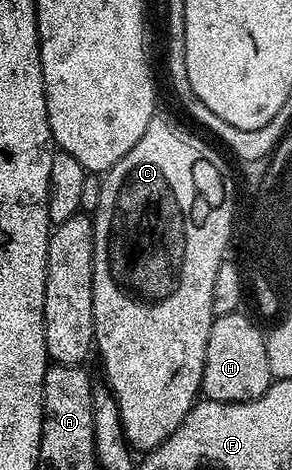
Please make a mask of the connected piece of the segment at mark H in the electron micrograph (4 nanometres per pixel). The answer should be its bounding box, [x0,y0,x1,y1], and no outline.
[201,313,272,403]

